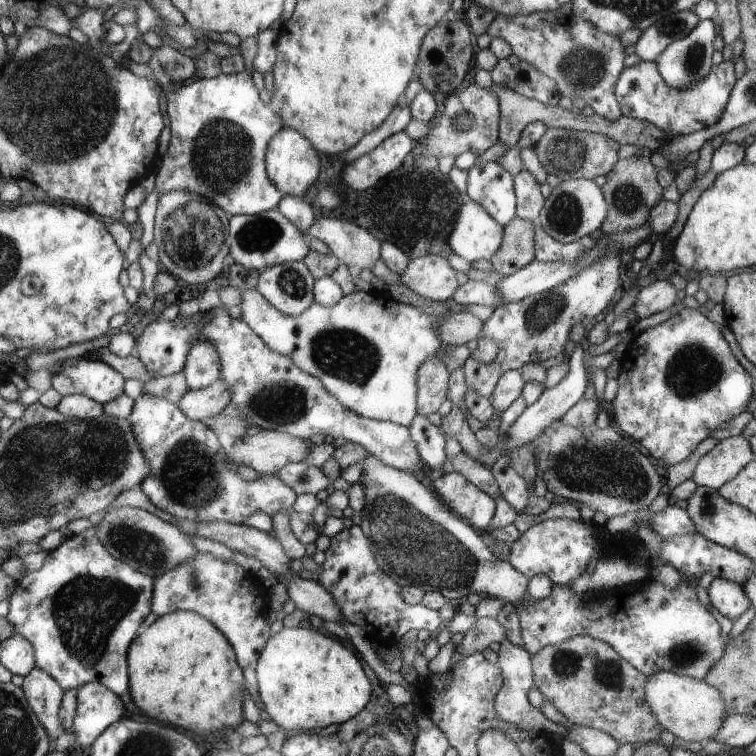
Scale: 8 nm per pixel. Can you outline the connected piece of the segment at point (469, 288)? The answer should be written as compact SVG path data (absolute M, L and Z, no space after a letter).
M468 280L466 284L462 284L462 286L460 286L459 291L457 291L453 297L458 305L462 306L477 304L480 306L484 305L496 309L497 307L500 307L501 303L503 302L500 296L500 290L497 290L497 286L494 285L493 281L490 281L488 284L486 284L486 282L476 282L474 280Z

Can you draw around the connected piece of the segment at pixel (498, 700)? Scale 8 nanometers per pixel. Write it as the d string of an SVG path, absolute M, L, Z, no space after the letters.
M507 638L500 642L497 666L502 672L504 683L500 691L496 694L494 709L502 721L512 724L522 731L540 731L547 734L554 733L559 737L566 737L569 726L555 723L544 716L540 709L536 709L528 701L528 692L535 686L533 665L531 656L520 646L514 646Z

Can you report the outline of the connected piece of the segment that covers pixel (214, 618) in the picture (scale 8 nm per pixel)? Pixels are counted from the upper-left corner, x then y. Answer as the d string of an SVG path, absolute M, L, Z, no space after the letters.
M198 551L191 560L155 578L151 612L162 617L175 611L191 611L208 618L220 628L234 646L239 668L244 670L244 679L256 696L258 678L255 669L263 649L273 636L267 624L271 612L268 592L256 574L246 572L234 561L224 561Z

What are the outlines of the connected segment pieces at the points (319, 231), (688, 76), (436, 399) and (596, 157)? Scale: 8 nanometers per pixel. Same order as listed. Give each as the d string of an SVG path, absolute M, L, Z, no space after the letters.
M316 218L308 228L310 238L318 238L330 248L331 254L348 268L371 268L381 254L382 242L367 229L332 218Z
M705 19L691 35L676 40L655 61L664 83L669 88L686 89L707 79L712 68L712 42L716 38L716 30L716 20Z
M429 357L418 371L419 414L428 416L438 412L447 400L451 371L437 357Z
M548 127L541 140L533 148L547 175L558 176L560 181L569 179L596 179L608 175L618 163L621 145L597 133Z

